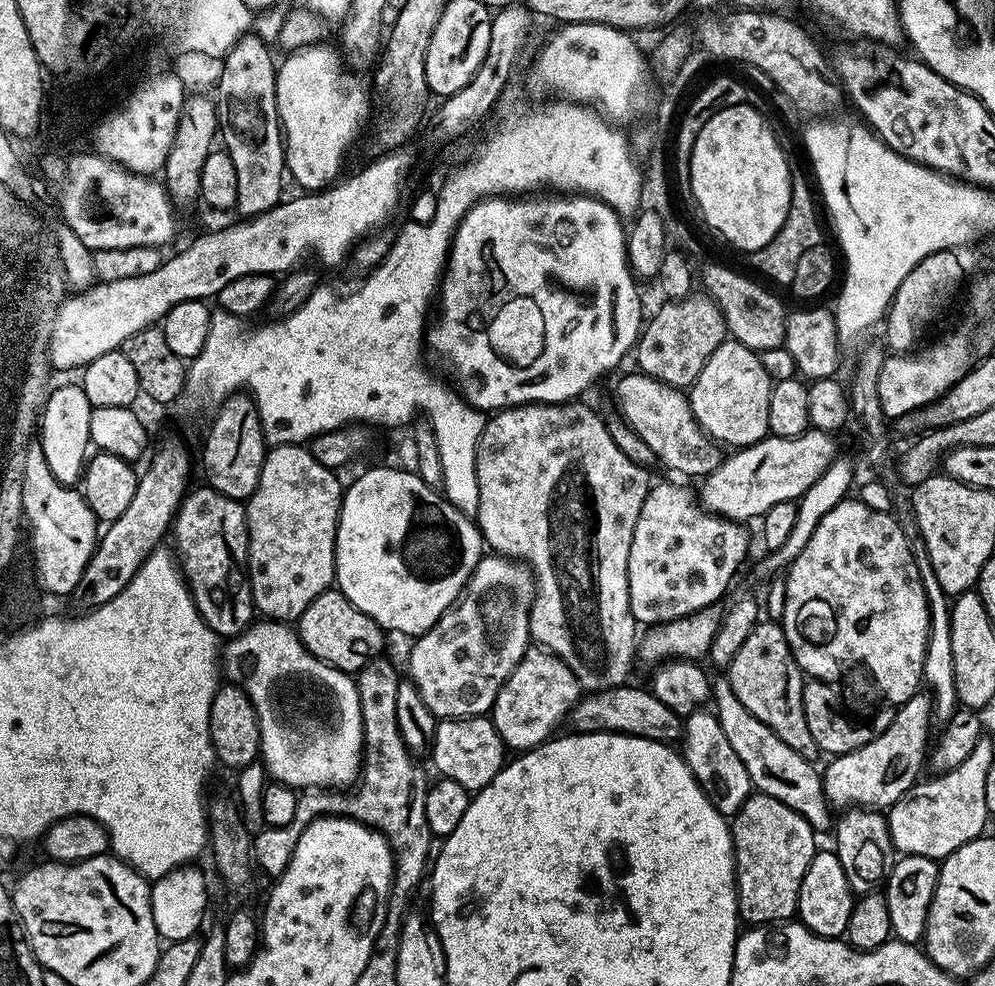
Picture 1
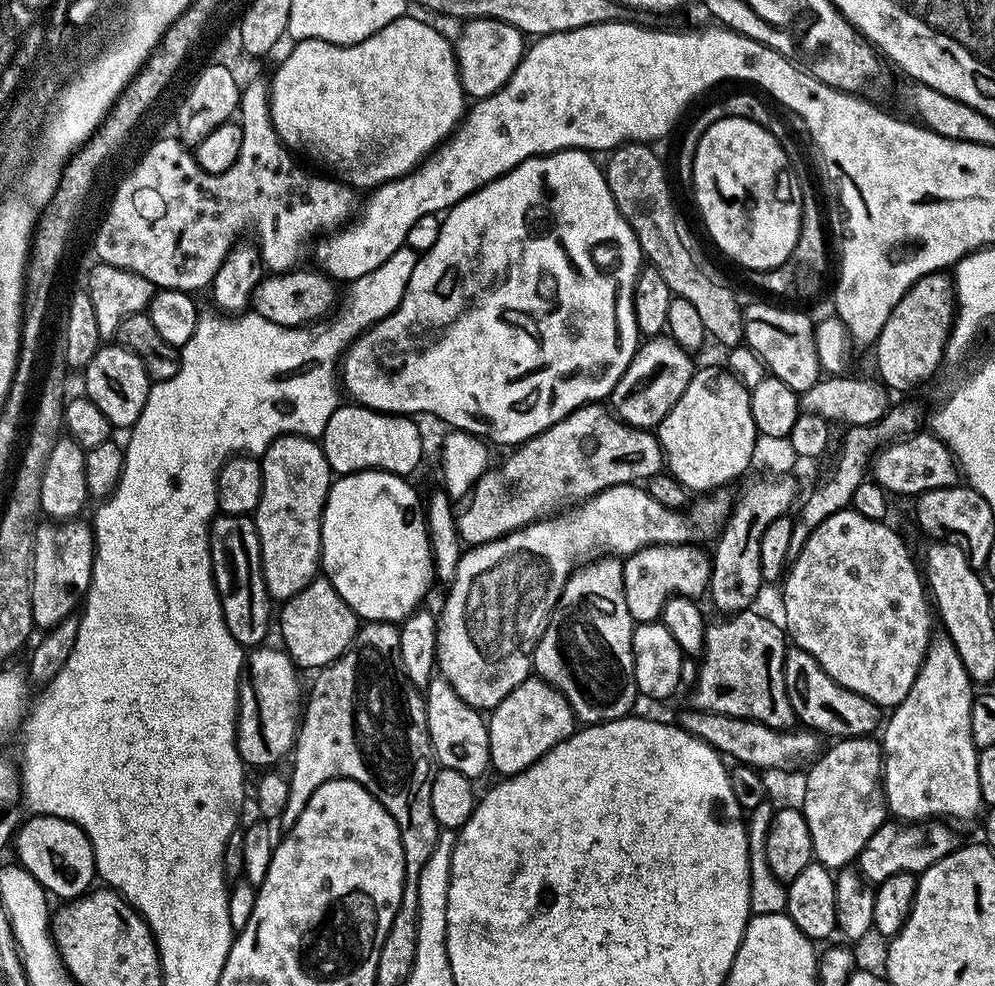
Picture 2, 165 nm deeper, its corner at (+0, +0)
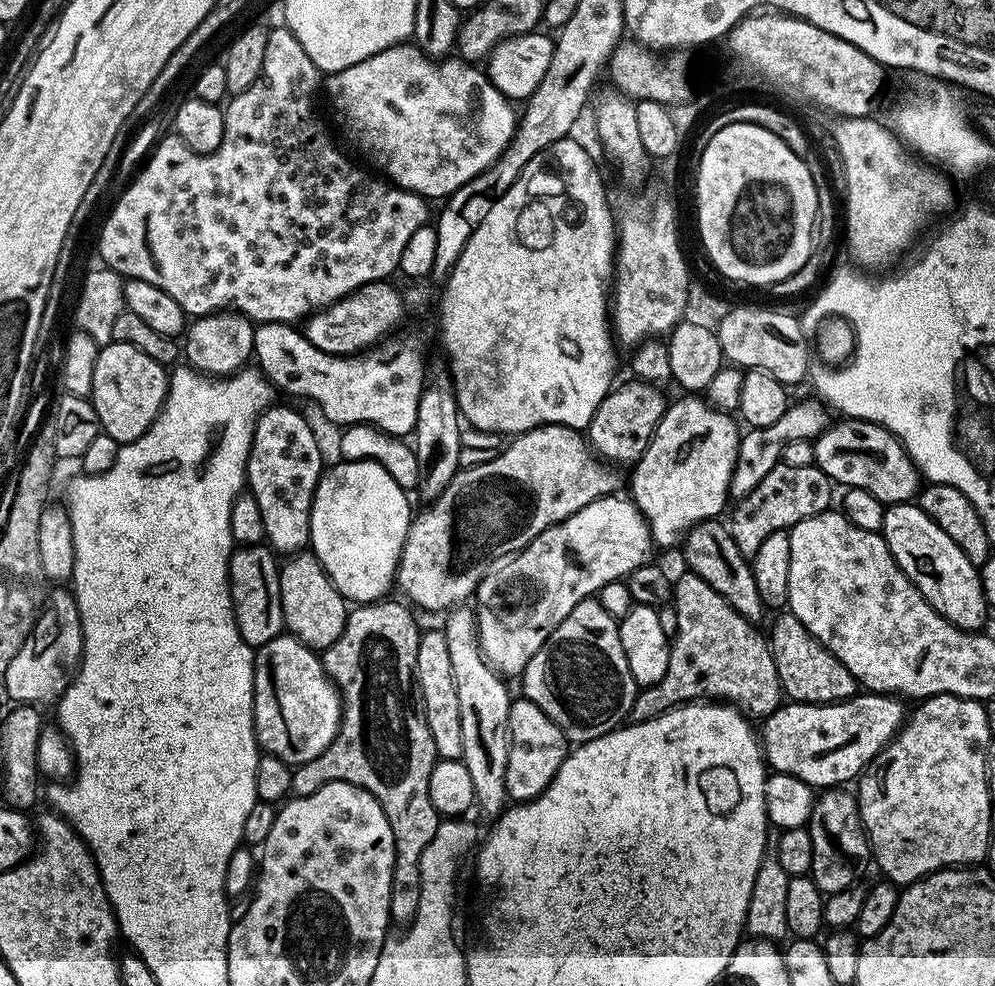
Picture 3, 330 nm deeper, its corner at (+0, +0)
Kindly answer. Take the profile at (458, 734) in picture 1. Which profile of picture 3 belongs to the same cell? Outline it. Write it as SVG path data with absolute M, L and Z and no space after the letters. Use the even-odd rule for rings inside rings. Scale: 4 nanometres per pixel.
M425 631L420 638L416 655L416 687L424 704L426 726L434 738L437 757L441 760L458 760L462 754L462 721L458 711L458 690L454 690L454 670L450 666L450 649L446 646L443 631Z

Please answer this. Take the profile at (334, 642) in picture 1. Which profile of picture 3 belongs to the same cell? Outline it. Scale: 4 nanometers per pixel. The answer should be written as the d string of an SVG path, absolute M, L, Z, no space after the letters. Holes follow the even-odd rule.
M305 550L289 555L280 564L280 597L285 629L307 648L329 648L342 634L350 611L344 596L332 584L315 552Z

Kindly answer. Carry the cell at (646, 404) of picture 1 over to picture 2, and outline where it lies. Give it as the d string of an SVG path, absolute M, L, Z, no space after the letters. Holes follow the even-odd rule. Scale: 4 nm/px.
M600 402L582 405L546 431L524 441L513 452L516 453L506 457L497 468L496 465L489 467L463 501L464 509L459 509L456 529L465 545L488 544L492 540L509 536L511 532L517 532L527 524L535 524L537 520L545 519L546 514L563 509L560 507L567 500L584 502L588 497L597 496L610 486L647 482L650 477L661 475L665 467L664 452L660 449L660 441L656 439L655 431L630 427Z

